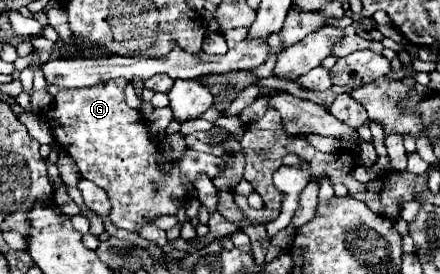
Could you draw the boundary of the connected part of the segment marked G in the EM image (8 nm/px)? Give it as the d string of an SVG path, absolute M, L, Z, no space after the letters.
M114 79L108 83L84 87L84 89L60 89L58 95L54 97L52 105L48 107L48 111L44 111L42 117L54 129L56 141L76 161L82 177L96 183L98 187L102 187L108 193L108 197L112 201L112 211L110 211L112 225L118 229L138 233L142 227L154 223L162 215L176 215L180 209L180 203L186 199L188 187L194 183L194 179L198 175L208 175L210 179L214 179L226 171L226 163L220 157L214 157L208 153L198 153L194 149L184 149L180 159L170 161L170 171L166 173L164 171L166 165L160 161L164 157L164 151L148 133L146 119L136 109L130 109L124 101L126 83L128 83L126 79Z

